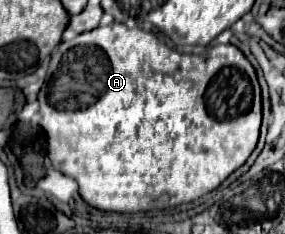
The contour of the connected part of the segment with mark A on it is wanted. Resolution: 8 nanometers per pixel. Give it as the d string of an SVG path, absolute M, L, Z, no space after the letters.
M115 23L113 27L97 27L89 33L81 33L71 41L61 41L57 47L59 53L59 65L55 73L49 79L47 95L39 99L39 113L43 127L47 135L47 157L51 159L51 165L61 171L67 177L73 177L79 185L79 195L89 205L103 209L103 211L117 211L117 213L135 213L135 211L149 211L149 209L165 209L175 207L181 203L195 201L203 197L205 193L219 187L237 167L241 167L251 151L257 145L259 139L259 127L261 127L261 89L257 83L255 69L247 61L247 57L233 45L215 45L207 49L207 55L183 55L167 47L165 43L159 43L153 33L141 31L141 29L127 29L121 23Z

